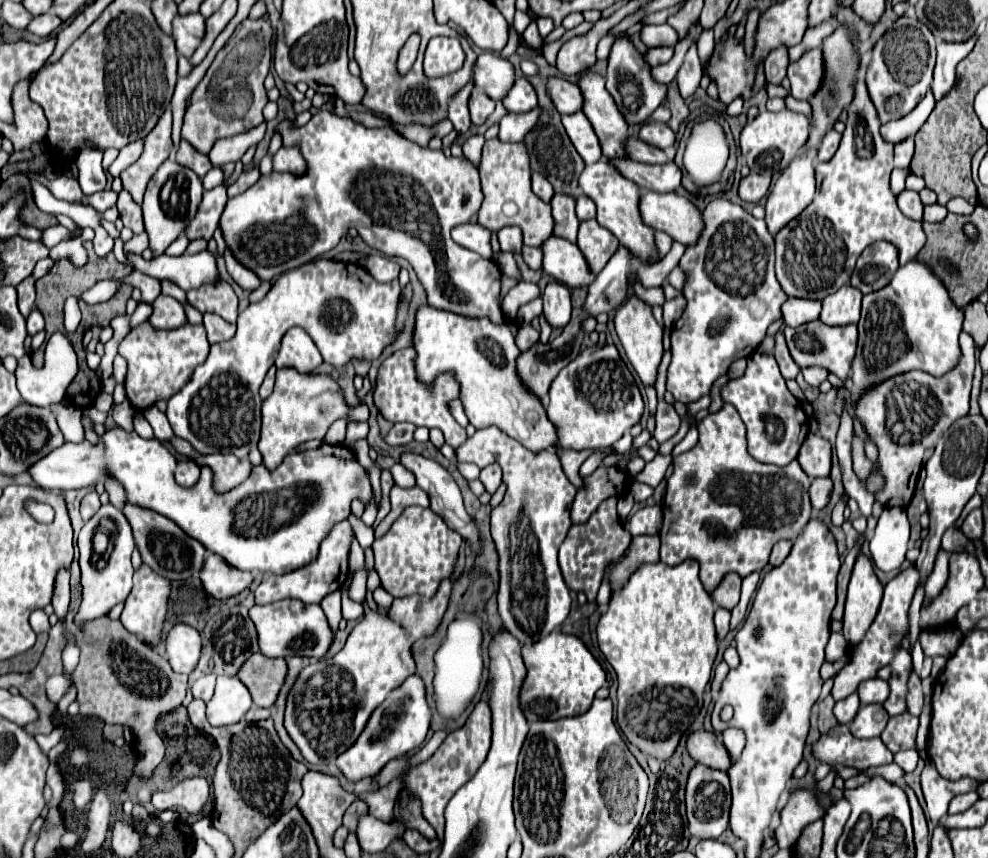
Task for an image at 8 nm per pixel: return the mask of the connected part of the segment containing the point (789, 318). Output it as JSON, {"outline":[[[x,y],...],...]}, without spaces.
{"outline":[[[788,299],[782,305],[782,319],[788,327],[798,327],[804,323],[810,323],[814,319],[818,319],[820,315],[820,301],[812,301],[812,299]]]}

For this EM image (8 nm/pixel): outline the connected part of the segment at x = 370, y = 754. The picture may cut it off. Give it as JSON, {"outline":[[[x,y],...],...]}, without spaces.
{"outline":[[[418,675],[408,677],[404,685],[394,689],[388,695],[388,699],[372,713],[358,741],[336,759],[336,767],[342,771],[342,775],[348,781],[374,777],[388,761],[418,749],[418,745],[424,741],[430,727],[430,713],[432,713],[432,707],[426,703],[426,697],[424,697],[424,681]]]}

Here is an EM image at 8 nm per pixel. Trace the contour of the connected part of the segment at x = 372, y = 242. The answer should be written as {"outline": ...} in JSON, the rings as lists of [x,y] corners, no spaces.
{"outline":[[[318,111],[300,129],[292,129],[290,121],[282,121],[278,131],[282,133],[284,145],[300,143],[302,155],[308,163],[308,173],[304,177],[296,177],[292,173],[272,171],[270,175],[262,175],[242,195],[228,199],[218,227],[224,235],[226,247],[232,251],[230,253],[226,249],[224,253],[228,273],[242,289],[254,291],[260,285],[260,279],[272,281],[282,273],[328,253],[338,245],[348,229],[354,227],[366,245],[384,255],[396,255],[410,261],[432,307],[452,311],[462,317],[488,317],[492,323],[508,323],[500,309],[502,273],[498,265],[454,243],[450,237],[452,227],[468,223],[482,205],[478,171],[470,161],[446,157],[444,153],[432,153],[430,149],[418,147],[406,137],[394,133],[390,127],[368,129],[328,111]]]}

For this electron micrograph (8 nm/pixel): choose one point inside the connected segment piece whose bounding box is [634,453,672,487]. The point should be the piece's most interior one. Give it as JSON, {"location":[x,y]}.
{"location":[653,473]}

